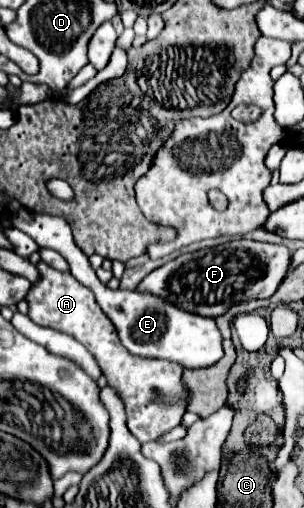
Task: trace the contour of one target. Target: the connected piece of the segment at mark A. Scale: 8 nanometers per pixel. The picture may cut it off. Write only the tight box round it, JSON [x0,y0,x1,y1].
[26,261,188,443]

